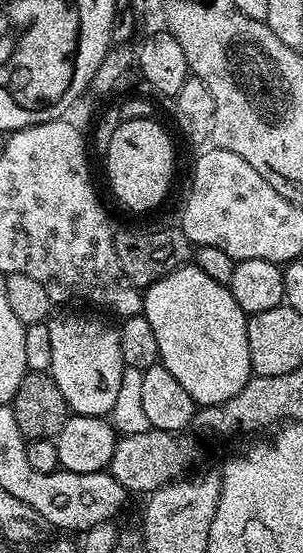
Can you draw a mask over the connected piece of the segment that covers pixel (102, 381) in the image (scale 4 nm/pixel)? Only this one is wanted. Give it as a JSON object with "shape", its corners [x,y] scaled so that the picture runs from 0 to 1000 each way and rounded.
{"shape":[[[188,570],[158,579],[168,609],[162,671],[244,750],[356,752],[389,716],[416,660],[393,638],[393,597],[307,570]]]}

